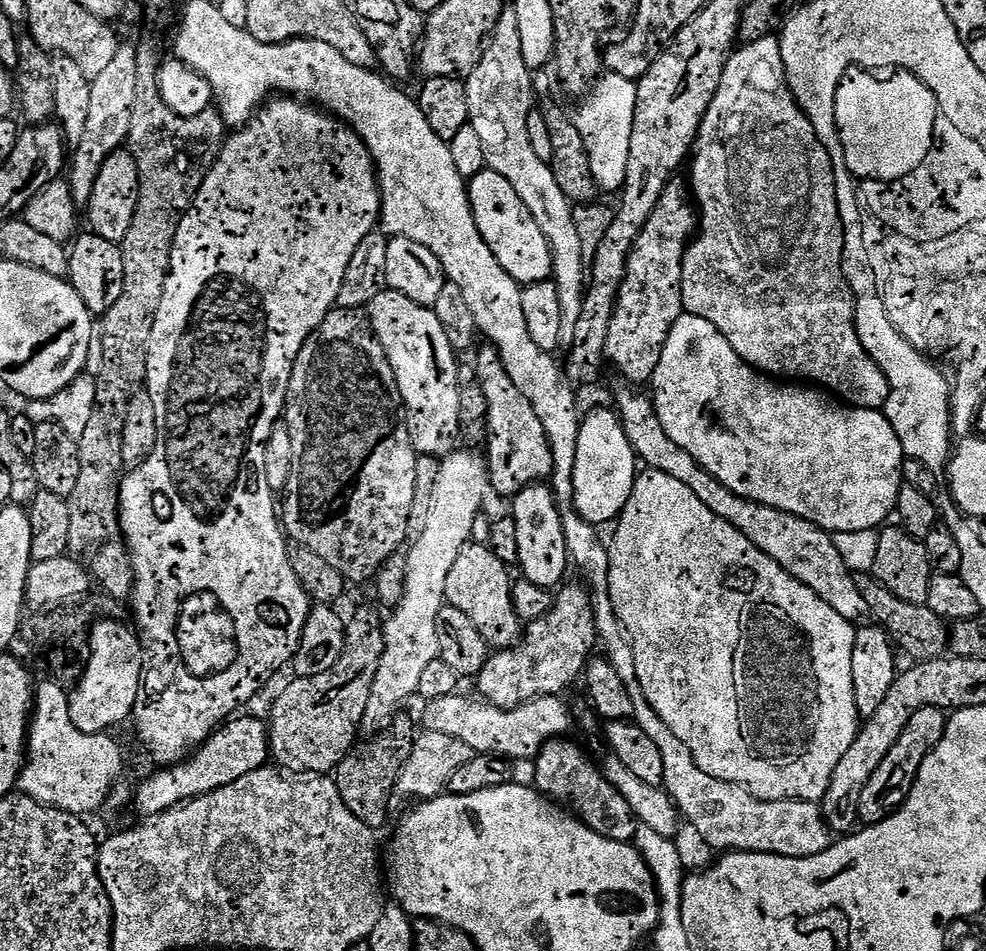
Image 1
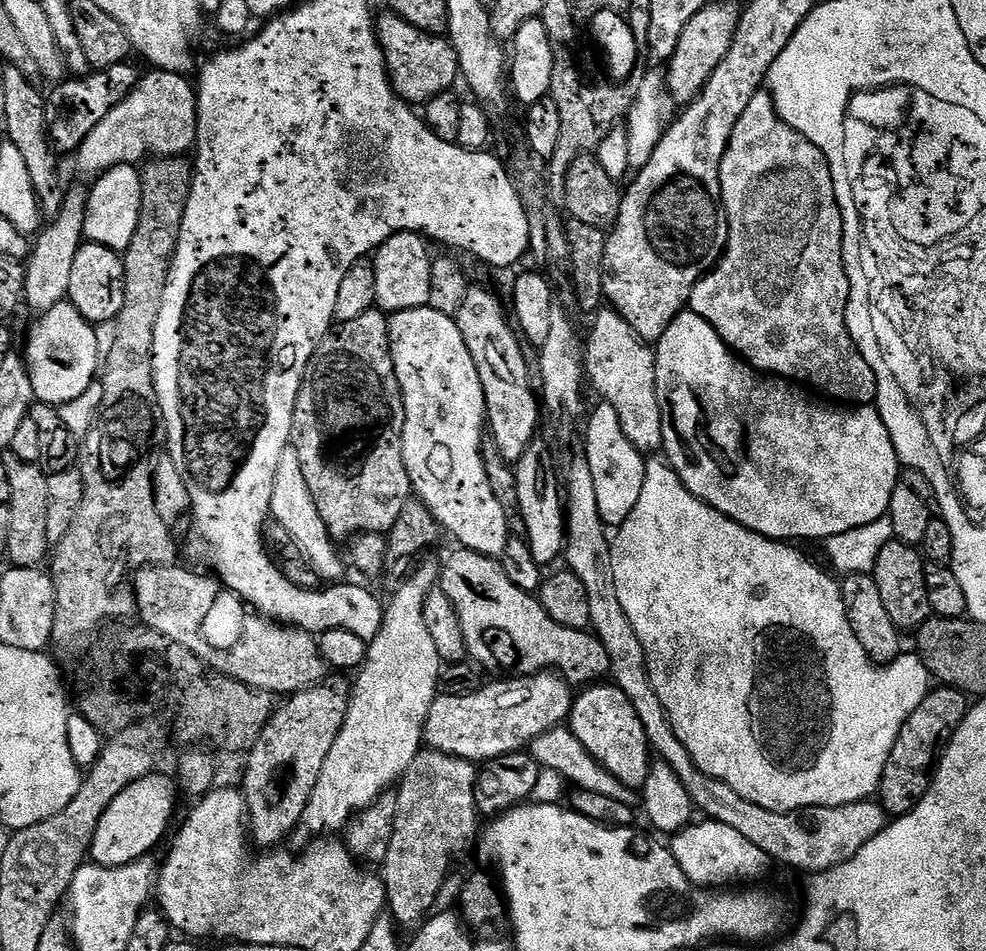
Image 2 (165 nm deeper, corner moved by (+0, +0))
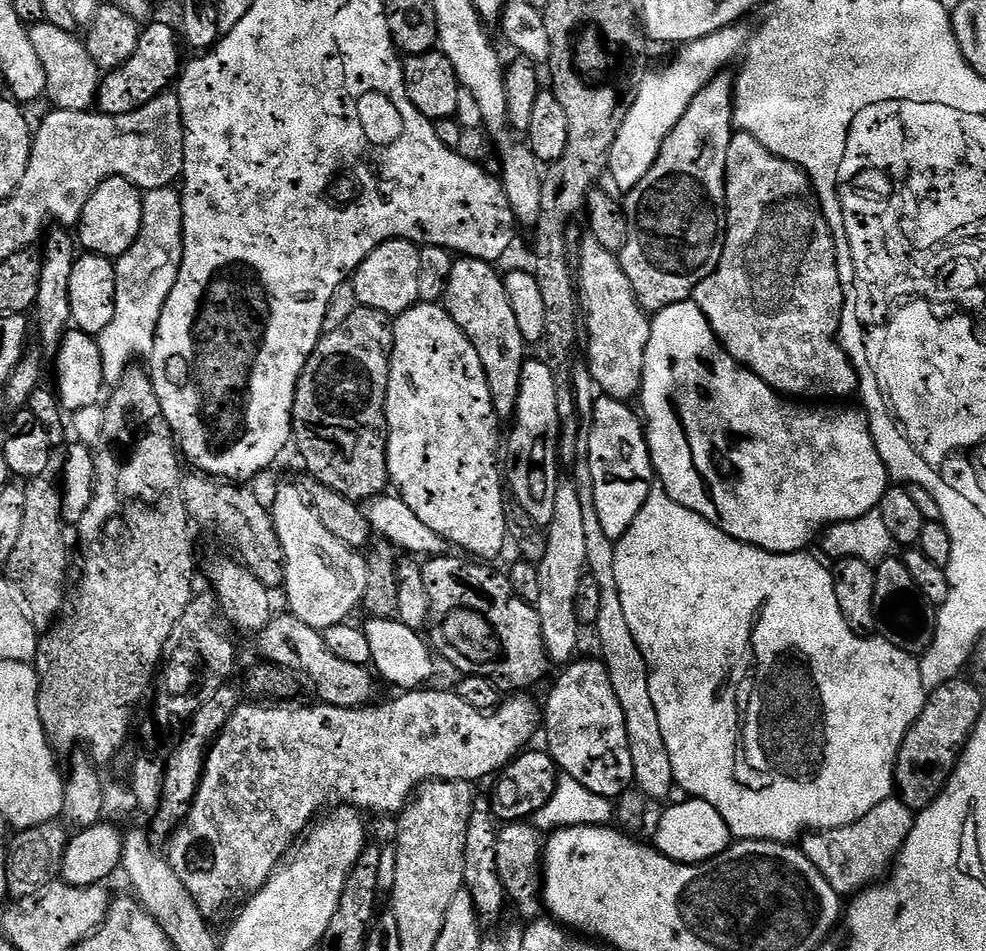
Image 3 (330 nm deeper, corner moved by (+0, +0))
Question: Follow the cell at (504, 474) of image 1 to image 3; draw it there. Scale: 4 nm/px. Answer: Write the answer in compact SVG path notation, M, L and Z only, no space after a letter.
M473 256L457 259L450 270L450 282L442 304L466 338L470 338L474 350L478 350L497 417L504 422L511 421L518 406L526 343L511 308L505 277L489 261Z

